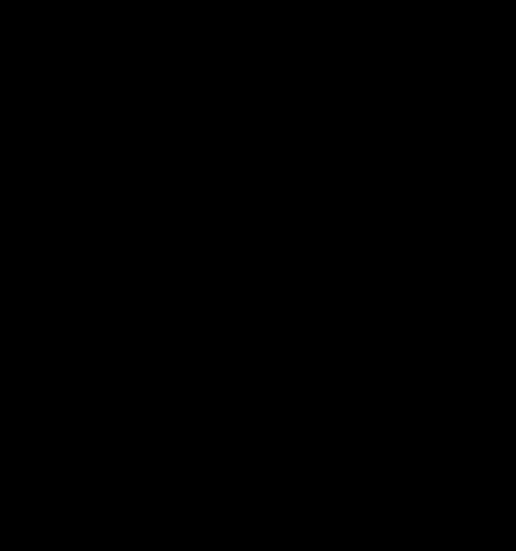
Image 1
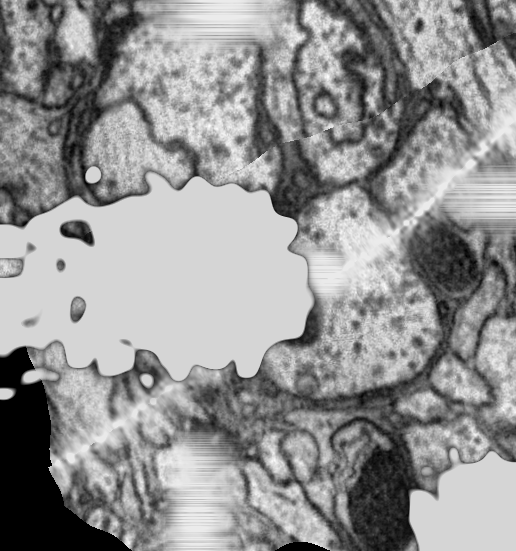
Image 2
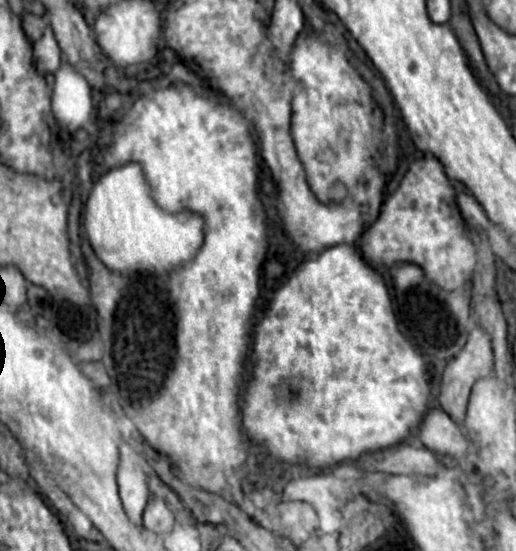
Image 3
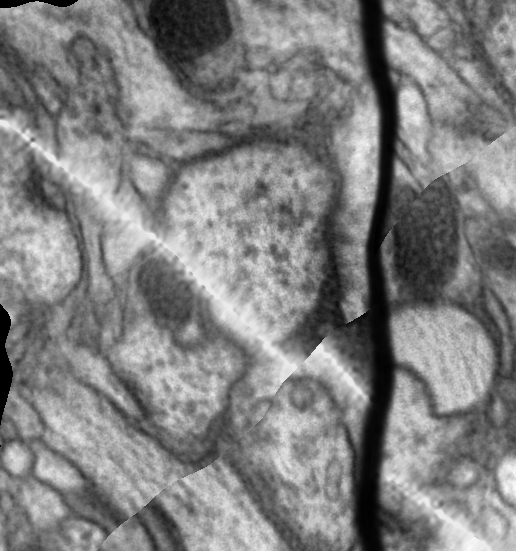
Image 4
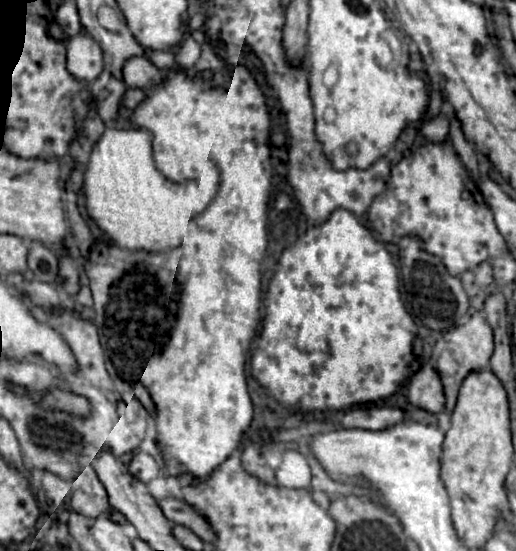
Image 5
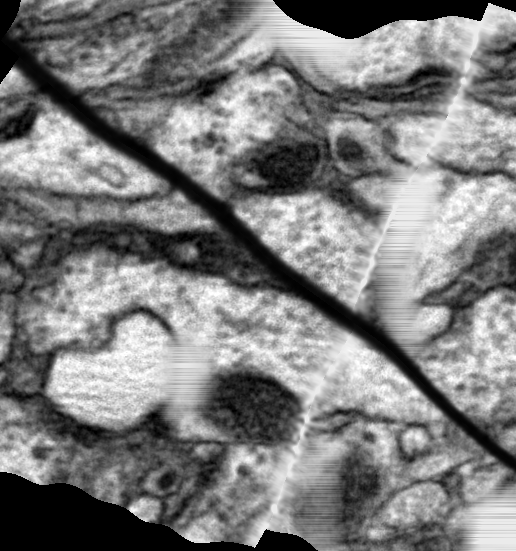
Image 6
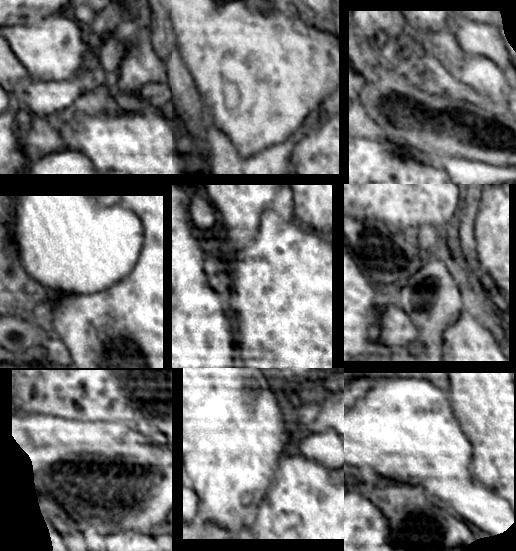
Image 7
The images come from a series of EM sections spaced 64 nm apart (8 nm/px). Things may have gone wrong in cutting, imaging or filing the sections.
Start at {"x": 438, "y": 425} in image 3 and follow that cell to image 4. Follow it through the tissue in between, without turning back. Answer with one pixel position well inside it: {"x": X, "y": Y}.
{"x": 148, "y": 174}

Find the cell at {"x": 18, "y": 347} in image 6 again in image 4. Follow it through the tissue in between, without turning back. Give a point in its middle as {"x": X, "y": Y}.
{"x": 469, "y": 446}

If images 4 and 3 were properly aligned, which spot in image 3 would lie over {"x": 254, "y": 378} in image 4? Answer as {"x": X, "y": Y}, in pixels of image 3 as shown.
{"x": 353, "y": 230}

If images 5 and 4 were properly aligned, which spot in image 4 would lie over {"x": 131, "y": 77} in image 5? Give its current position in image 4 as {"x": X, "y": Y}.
{"x": 463, "y": 467}

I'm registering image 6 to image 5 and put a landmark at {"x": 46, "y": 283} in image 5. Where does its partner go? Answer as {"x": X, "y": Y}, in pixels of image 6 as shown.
{"x": 181, "y": 484}

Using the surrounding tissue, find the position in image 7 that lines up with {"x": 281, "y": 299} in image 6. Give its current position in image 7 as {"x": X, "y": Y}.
{"x": 215, "y": 319}

